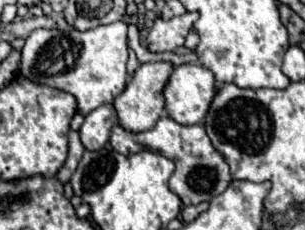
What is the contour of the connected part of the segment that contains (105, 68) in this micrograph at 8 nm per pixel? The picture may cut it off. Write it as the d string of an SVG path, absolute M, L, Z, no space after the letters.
M117 21L101 25L89 31L77 31L73 27L61 29L35 29L21 51L19 73L35 83L43 83L75 95L77 111L87 115L99 105L113 103L123 93L127 83L127 23Z

